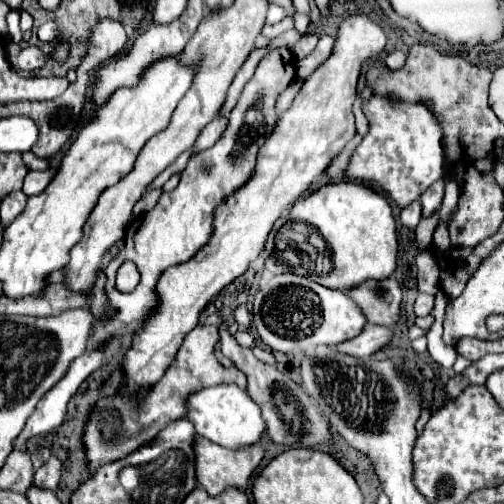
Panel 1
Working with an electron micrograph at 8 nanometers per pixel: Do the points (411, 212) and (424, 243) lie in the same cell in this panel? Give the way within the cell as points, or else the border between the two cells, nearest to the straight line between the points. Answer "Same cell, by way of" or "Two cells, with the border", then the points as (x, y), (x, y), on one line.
Two cells, with the border (414, 231), (414, 229), (418, 226), (418, 223), (420, 223), (420, 221), (422, 220), (423, 216)

